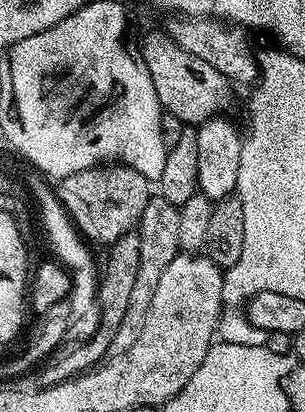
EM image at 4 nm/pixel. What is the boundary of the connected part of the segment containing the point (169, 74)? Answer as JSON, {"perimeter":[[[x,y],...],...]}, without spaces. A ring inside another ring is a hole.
{"perimeter":[[[159,31],[150,33],[143,41],[140,41],[142,58],[148,67],[148,75],[152,75],[152,87],[156,87],[158,102],[163,110],[190,127],[197,127],[202,122],[215,116],[234,101],[235,90],[232,83],[216,67],[204,63],[204,59],[196,59],[196,55],[188,55],[171,39],[169,33]]]}

